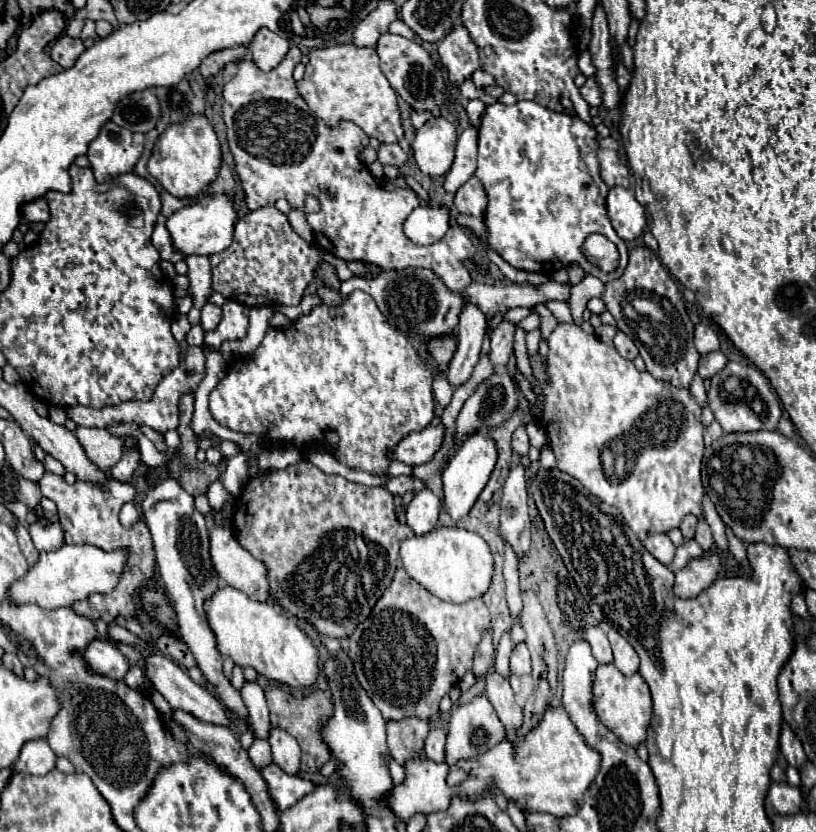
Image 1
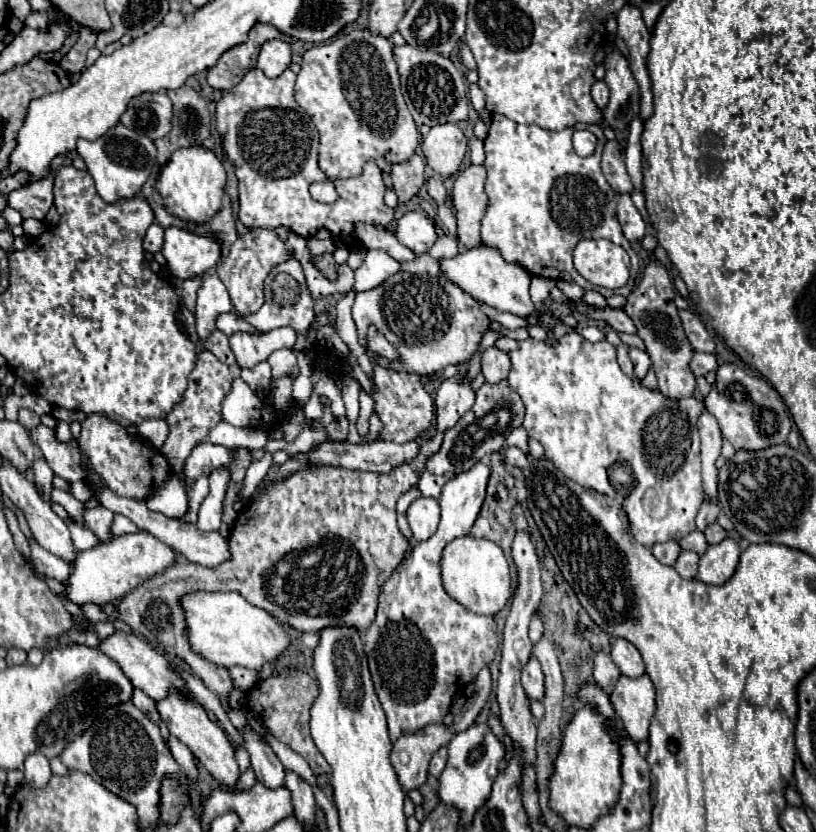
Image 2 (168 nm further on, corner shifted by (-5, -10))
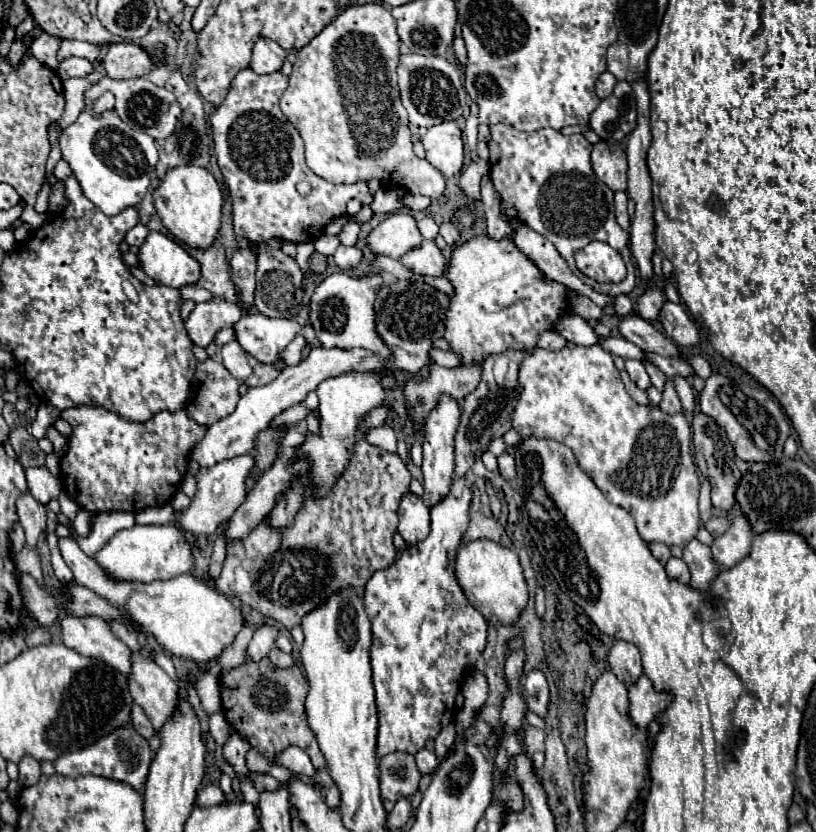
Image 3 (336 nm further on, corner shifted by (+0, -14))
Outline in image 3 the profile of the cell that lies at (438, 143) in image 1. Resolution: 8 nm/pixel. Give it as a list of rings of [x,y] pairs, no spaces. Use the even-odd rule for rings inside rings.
[[[455,122],[431,126],[423,136],[427,160],[445,176],[455,176],[463,168],[463,140]]]

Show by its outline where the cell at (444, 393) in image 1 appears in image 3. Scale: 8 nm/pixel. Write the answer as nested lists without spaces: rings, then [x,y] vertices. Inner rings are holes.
[[[565,346],[563,350],[559,352],[549,352],[549,350],[543,350],[543,348],[531,348],[529,350],[531,356],[525,358],[525,362],[521,364],[521,386],[523,386],[523,392],[519,396],[519,402],[515,406],[515,412],[513,412],[513,428],[523,436],[537,436],[537,438],[553,438],[553,440],[559,440],[563,444],[567,444],[573,452],[575,452],[575,458],[579,462],[579,466],[591,476],[591,480],[597,484],[597,488],[603,492],[607,492],[607,498],[625,508],[627,512],[633,514],[635,522],[637,522],[637,530],[639,530],[639,536],[645,540],[645,542],[663,542],[667,546],[685,546],[699,530],[699,512],[697,512],[697,498],[699,498],[699,488],[701,482],[697,482],[697,470],[695,470],[695,462],[693,462],[693,454],[691,454],[691,428],[689,428],[689,422],[683,414],[665,414],[661,412],[657,406],[639,406],[631,400],[631,396],[625,392],[625,386],[621,384],[621,376],[619,376],[619,370],[615,368],[613,364],[613,358],[609,352],[605,352],[601,346]]]

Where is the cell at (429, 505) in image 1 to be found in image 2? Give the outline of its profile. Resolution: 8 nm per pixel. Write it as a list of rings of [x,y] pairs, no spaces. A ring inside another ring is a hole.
[[[418,498],[406,512],[408,516],[408,524],[412,528],[412,534],[418,542],[428,540],[438,526],[440,520],[440,508],[438,508],[438,500],[434,498]]]

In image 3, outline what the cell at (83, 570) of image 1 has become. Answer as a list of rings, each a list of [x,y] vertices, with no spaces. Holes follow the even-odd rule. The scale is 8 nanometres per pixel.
[[[133,526],[129,530],[119,530],[111,542],[95,554],[95,560],[117,580],[133,580],[133,582],[155,582],[169,580],[173,576],[193,572],[195,556],[191,552],[189,540],[185,540],[185,532],[179,526]]]

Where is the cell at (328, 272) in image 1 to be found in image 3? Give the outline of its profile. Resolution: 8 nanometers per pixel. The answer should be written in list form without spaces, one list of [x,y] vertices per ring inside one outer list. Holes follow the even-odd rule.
[[[317,250],[311,254],[311,258],[309,258],[309,268],[311,268],[311,272],[315,272],[315,274],[323,274],[325,272],[325,266],[327,266],[327,256],[323,256],[323,254],[319,254]]]

